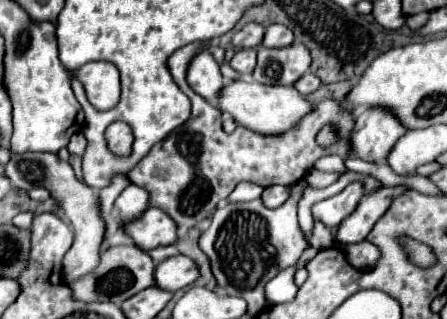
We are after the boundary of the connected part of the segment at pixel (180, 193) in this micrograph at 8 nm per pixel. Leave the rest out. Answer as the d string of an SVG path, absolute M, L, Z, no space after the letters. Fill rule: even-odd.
M195 41L179 49L173 57L169 57L171 75L191 99L191 117L171 131L163 141L159 141L147 157L143 157L133 171L129 171L129 181L143 187L149 193L149 201L153 207L163 209L179 227L179 231L187 231L197 227L199 221L209 219L217 209L221 199L235 189L241 181L251 181L261 187L271 185L293 185L305 175L305 169L313 167L321 155L351 155L351 133L355 127L353 113L335 99L325 99L317 103L315 111L299 129L291 129L283 137L263 137L247 127L238 126L233 133L225 133L221 127L221 109L207 103L201 95L197 95L187 83L187 69L191 59L205 47L203 41ZM325 123L333 123L339 127L341 141L329 149L321 149L315 143L319 129Z

